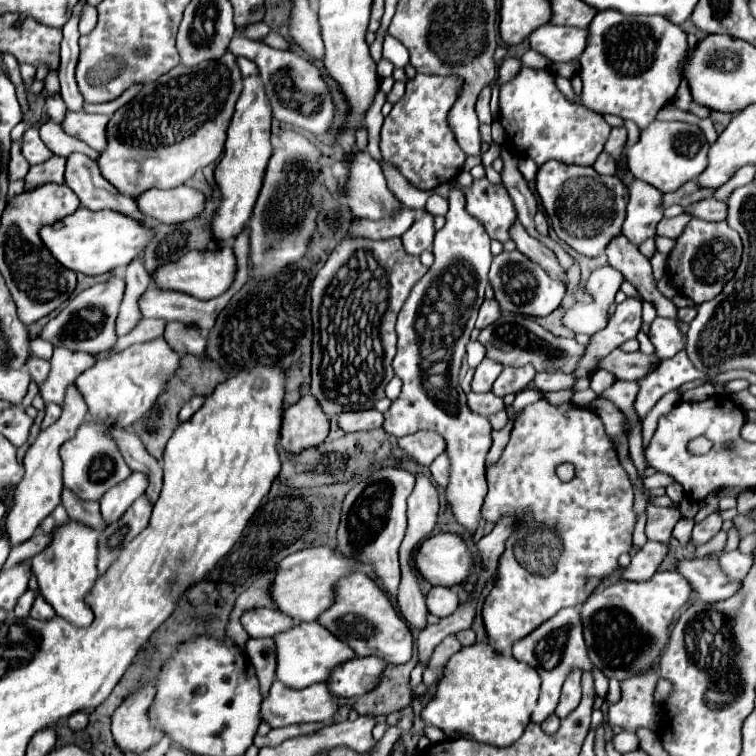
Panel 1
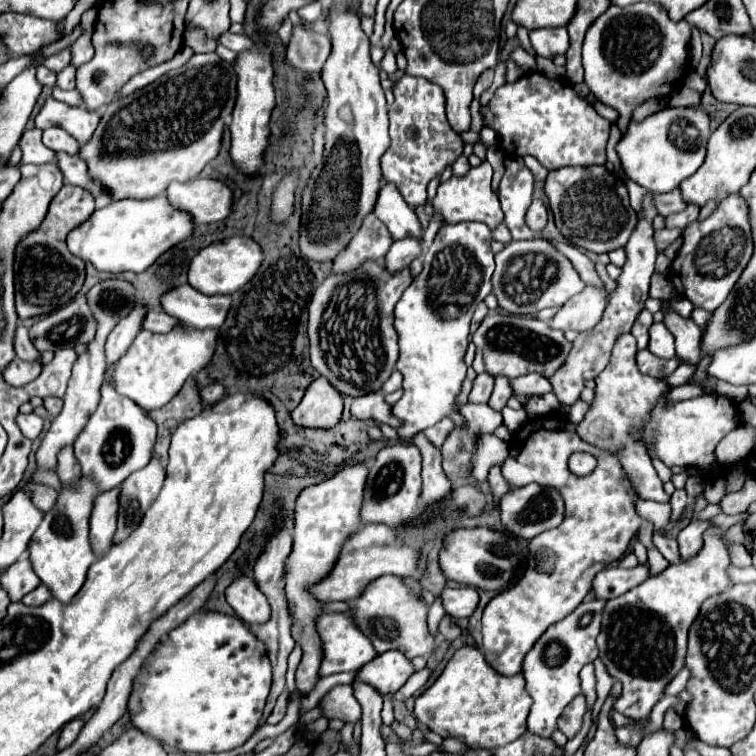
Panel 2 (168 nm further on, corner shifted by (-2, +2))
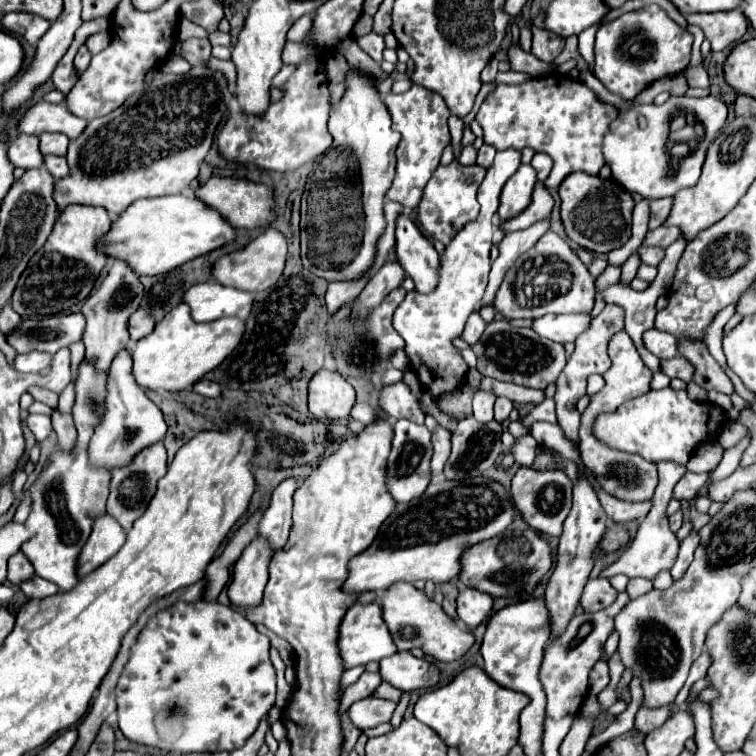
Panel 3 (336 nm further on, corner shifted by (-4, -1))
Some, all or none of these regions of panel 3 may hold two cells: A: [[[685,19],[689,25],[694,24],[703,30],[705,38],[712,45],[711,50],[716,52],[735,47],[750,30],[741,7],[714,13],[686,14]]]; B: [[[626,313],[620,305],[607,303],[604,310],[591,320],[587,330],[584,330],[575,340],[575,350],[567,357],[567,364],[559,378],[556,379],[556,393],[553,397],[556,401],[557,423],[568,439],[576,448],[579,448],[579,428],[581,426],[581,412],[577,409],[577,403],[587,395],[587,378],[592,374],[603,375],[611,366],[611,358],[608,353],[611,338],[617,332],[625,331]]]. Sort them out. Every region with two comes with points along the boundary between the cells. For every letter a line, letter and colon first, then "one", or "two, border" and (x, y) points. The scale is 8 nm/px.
A: one
B: one

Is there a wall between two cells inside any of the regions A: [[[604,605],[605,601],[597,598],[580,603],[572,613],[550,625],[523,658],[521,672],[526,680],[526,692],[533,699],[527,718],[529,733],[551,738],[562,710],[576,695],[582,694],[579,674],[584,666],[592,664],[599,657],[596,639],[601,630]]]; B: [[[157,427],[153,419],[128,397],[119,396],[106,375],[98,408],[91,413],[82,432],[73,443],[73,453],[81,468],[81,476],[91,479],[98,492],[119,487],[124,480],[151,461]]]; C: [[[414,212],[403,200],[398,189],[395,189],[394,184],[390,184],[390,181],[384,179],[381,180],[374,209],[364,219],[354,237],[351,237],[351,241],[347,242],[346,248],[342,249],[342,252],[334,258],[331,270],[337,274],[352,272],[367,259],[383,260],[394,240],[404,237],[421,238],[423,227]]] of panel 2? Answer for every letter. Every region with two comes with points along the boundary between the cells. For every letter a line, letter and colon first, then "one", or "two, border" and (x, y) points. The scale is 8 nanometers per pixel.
A: one
B: one
C: two, border (370, 212), (387, 228), (395, 239)

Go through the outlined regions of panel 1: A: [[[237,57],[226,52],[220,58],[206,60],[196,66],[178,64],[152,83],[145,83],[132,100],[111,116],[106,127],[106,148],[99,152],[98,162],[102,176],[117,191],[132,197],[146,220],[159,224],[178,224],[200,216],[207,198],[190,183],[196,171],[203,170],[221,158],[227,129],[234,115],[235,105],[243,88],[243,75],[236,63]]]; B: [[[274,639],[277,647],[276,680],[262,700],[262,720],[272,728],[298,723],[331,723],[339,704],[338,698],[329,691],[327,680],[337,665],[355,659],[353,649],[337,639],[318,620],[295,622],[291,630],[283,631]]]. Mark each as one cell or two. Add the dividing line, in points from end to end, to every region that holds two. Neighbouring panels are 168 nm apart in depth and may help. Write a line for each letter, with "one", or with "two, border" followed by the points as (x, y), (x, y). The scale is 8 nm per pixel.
A: two, border (187, 184), (164, 189), (152, 187), (142, 192), (135, 199)
B: two, border (276, 680), (278, 679), (286, 685), (296, 688), (305, 687), (314, 682), (326, 682)

